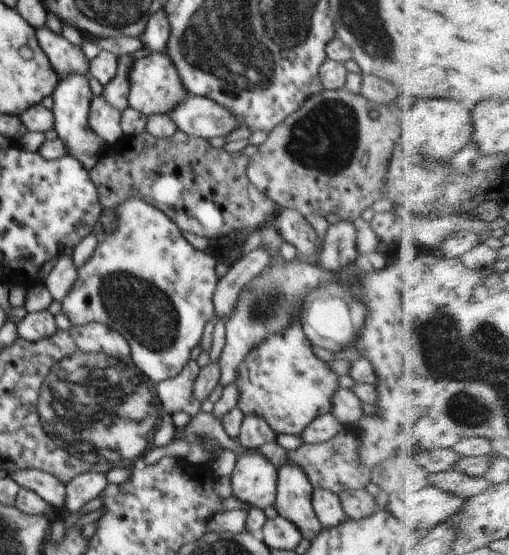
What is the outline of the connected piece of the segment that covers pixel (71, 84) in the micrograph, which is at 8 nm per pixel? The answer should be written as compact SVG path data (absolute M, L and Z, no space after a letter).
M77 72L66 75L65 79L59 80L53 95L51 95L54 101L52 110L54 129L58 139L67 147L68 155L79 160L87 170L93 169L97 165L97 161L107 147L106 142L93 132L89 125L89 110L93 96L89 88L88 77L77 75Z

